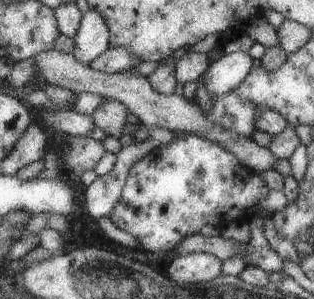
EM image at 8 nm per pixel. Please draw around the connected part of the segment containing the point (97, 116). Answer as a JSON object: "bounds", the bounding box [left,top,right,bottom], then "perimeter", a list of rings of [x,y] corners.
{"bounds":[92,98,129,137],"perimeter":[[[105,98],[103,103],[95,110],[92,118],[95,125],[107,136],[118,137],[123,134],[123,127],[127,123],[129,108],[121,101]]]}

